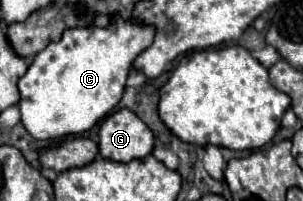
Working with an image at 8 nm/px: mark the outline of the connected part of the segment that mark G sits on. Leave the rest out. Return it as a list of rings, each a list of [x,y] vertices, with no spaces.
[[[129,109],[111,113],[99,127],[99,153],[109,161],[133,161],[151,155],[155,137]]]

